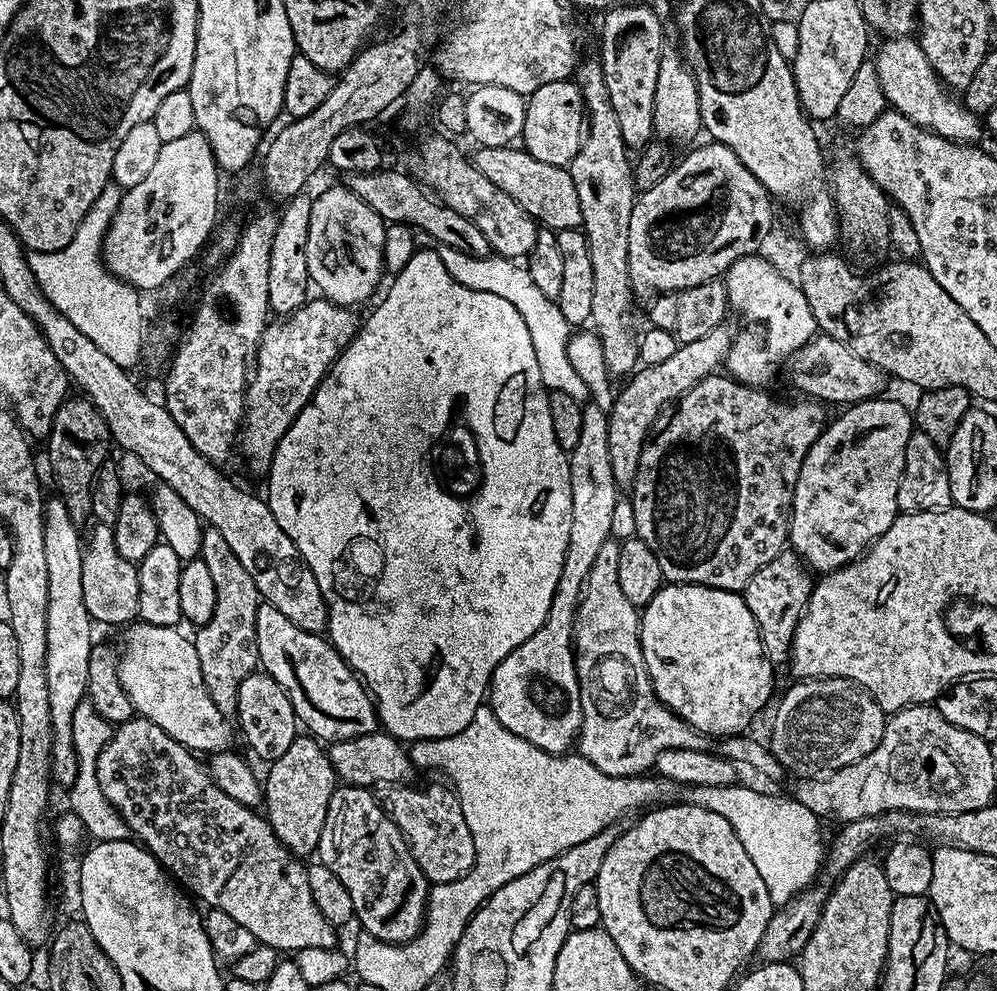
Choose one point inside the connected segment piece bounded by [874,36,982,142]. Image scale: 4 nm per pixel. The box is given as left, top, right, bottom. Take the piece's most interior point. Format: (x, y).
(911, 86)

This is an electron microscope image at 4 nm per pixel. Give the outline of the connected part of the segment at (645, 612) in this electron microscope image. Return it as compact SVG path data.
M665 583L650 598L648 604L643 605L640 612L640 645L642 646L642 658L646 658L646 670L650 674L650 682L654 686L656 696L666 707L668 707L675 716L680 716L694 730L705 732L707 736L713 738L723 738L725 736L738 736L752 724L752 719L763 710L768 704L768 699L772 696L772 672L774 666L766 658L762 650L760 641L760 631L754 622L754 614L750 614L750 606L746 606L743 595L739 592L727 592L717 588L707 588L701 584L669 584Z

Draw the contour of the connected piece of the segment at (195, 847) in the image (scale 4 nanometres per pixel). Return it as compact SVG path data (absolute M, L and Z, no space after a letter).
M143 718L115 725L111 738L96 759L96 781L102 786L102 794L106 794L110 806L126 822L129 833L148 849L153 859L183 887L185 884L197 901L205 900L208 908L221 908L238 926L250 930L257 944L265 944L284 954L295 954L307 948L337 947L337 929L322 918L322 910L314 906L305 861L282 846L259 811L234 802L226 790L217 786L205 761L191 748L170 738L162 726Z

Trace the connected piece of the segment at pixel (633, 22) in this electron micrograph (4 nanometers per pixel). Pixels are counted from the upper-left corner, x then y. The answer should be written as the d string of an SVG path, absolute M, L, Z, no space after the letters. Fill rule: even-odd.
M626 2L620 8L609 8L603 13L604 37L600 40L598 59L604 77L606 90L610 90L610 106L618 118L618 127L622 129L624 143L632 150L643 150L654 140L654 86L658 83L658 66L660 57L666 51L664 45L664 28L660 25L660 16L644 4Z

